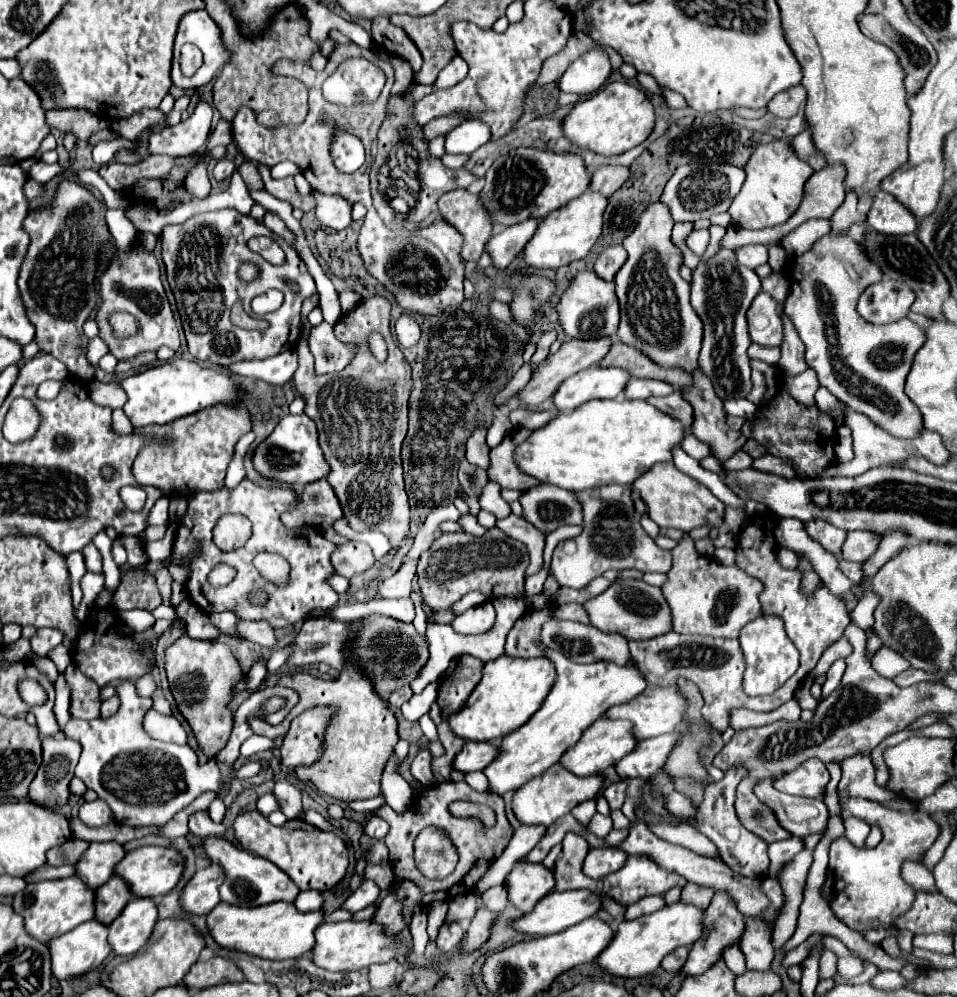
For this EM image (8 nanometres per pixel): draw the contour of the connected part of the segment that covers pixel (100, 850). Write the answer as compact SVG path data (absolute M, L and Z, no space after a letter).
M92 842L76 864L76 872L88 886L98 888L114 876L114 866L124 854L126 850L118 842Z

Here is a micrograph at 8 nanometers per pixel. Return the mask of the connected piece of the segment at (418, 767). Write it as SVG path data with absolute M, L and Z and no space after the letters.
M420 750L418 756L412 762L412 776L416 780L420 780L422 784L432 784L434 782L434 774L432 774L432 754L428 754L428 750Z

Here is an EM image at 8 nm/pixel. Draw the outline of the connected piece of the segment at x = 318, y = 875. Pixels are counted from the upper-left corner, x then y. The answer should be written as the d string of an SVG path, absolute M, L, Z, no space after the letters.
M246 812L234 820L234 834L244 850L274 862L288 876L292 876L292 880L300 890L312 890L312 888L320 892L332 890L346 876L348 870L346 844L336 834L322 832L304 820L290 820L286 822L286 826L278 828L272 826L262 814Z

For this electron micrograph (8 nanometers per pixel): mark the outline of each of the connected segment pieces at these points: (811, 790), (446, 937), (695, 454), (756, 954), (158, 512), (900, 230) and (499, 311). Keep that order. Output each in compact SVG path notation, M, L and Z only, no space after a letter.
M806 760L800 764L794 772L782 774L774 780L774 788L786 794L794 796L806 796L806 798L820 798L820 792L824 792L826 784L830 782L830 774L820 760Z
M444 922L438 930L436 942L438 942L440 952L448 954L448 952L454 952L460 946L462 938L464 938L464 930L462 930L460 922Z
M688 434L688 436L684 438L682 448L684 448L684 452L686 452L688 456L692 456L692 458L696 458L696 460L702 460L702 458L706 458L706 456L712 454L710 446L708 446L706 442L700 442L694 434Z
M762 922L746 926L744 940L740 942L740 950L746 956L746 970L752 972L770 970L770 962L774 958L774 948L770 940L772 940L772 932Z
M162 498L154 504L148 522L150 524L168 524L168 500L166 498Z
M878 190L874 194L872 210L868 212L868 222L880 234L910 234L918 228L916 216L904 208L892 194Z
M493 300L490 303L489 308L492 319L495 318L497 321L505 324L515 323L515 320L510 312L510 307L507 303Z

